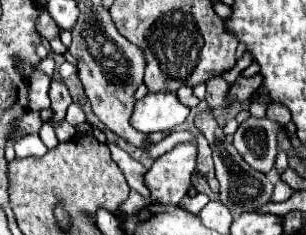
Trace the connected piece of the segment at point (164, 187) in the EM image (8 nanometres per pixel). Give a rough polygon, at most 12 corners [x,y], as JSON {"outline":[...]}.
{"outline":[[196,144],[154,160],[144,184],[154,204],[178,204],[196,170]]}

